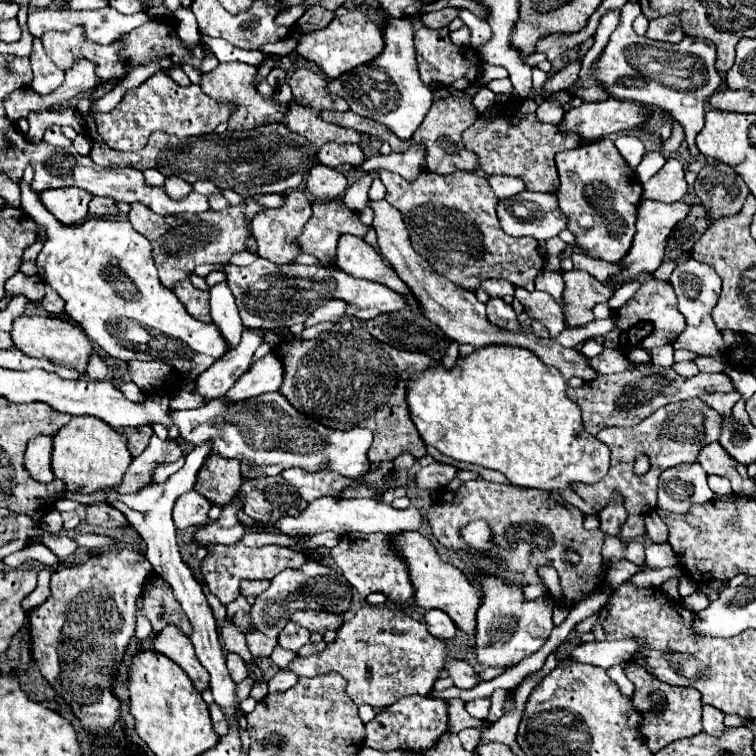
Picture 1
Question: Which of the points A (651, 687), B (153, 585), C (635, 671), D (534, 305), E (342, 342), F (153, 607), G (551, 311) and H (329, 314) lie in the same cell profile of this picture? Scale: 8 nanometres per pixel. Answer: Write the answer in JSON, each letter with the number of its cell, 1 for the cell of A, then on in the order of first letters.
{"A":1,"B":2,"C":1,"D":3,"E":4,"F":2,"G":3,"H":5}

